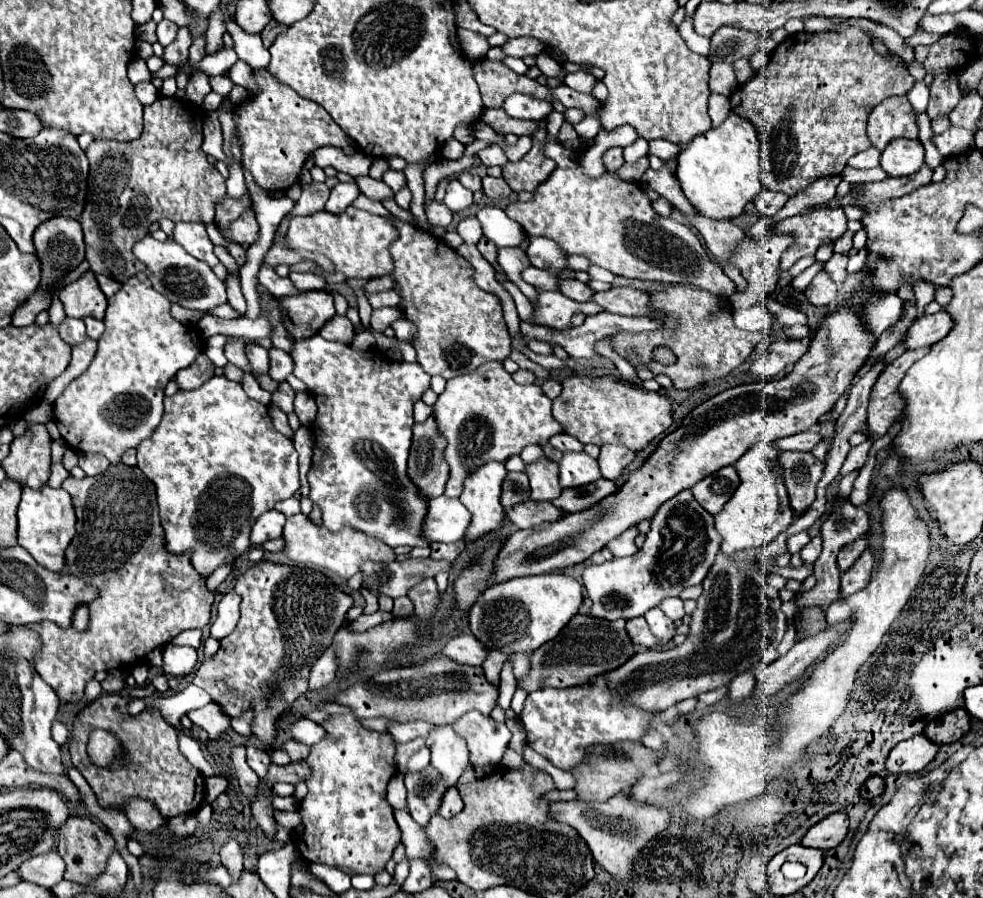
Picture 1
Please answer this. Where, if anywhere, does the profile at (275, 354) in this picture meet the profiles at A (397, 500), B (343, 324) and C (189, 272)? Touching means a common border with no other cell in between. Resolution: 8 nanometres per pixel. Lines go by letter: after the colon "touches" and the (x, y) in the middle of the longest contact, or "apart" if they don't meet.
A: touches (292, 362)
B: apart
C: apart

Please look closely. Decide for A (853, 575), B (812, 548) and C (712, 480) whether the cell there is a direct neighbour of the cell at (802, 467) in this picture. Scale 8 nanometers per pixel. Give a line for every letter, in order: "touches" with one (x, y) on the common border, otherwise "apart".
A: apart
B: apart
C: apart

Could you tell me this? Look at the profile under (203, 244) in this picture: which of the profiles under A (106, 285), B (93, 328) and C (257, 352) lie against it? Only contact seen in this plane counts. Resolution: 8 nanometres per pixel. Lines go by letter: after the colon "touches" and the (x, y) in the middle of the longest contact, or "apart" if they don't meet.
A: apart
B: apart
C: apart

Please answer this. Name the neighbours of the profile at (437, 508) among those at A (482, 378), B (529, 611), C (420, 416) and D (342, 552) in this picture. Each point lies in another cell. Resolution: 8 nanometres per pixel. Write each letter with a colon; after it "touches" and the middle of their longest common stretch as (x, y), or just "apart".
A: touches (450, 497)
B: apart
C: apart
D: apart

